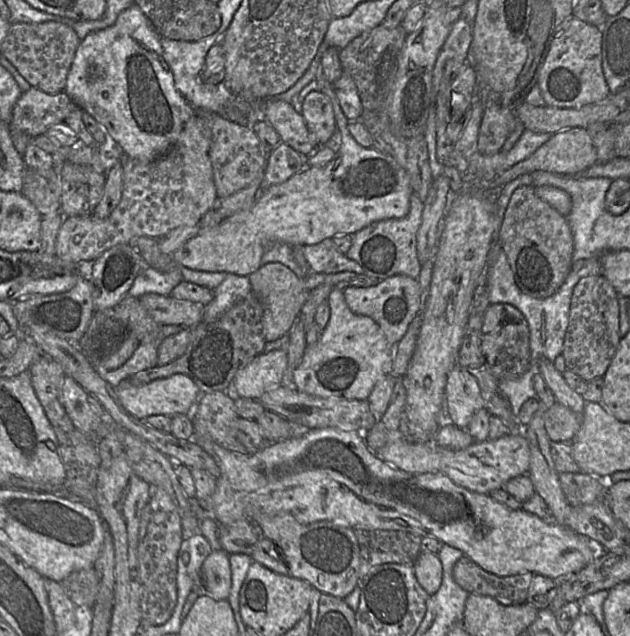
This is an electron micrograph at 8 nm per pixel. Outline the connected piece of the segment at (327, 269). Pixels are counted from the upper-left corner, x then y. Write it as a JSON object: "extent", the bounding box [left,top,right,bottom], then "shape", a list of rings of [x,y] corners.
{"extent":[302,238,364,273],"shape":[[[327,238],[318,244],[304,245],[302,248],[313,273],[339,273],[343,271],[364,273],[364,269],[356,261],[337,250],[332,238]]]}

